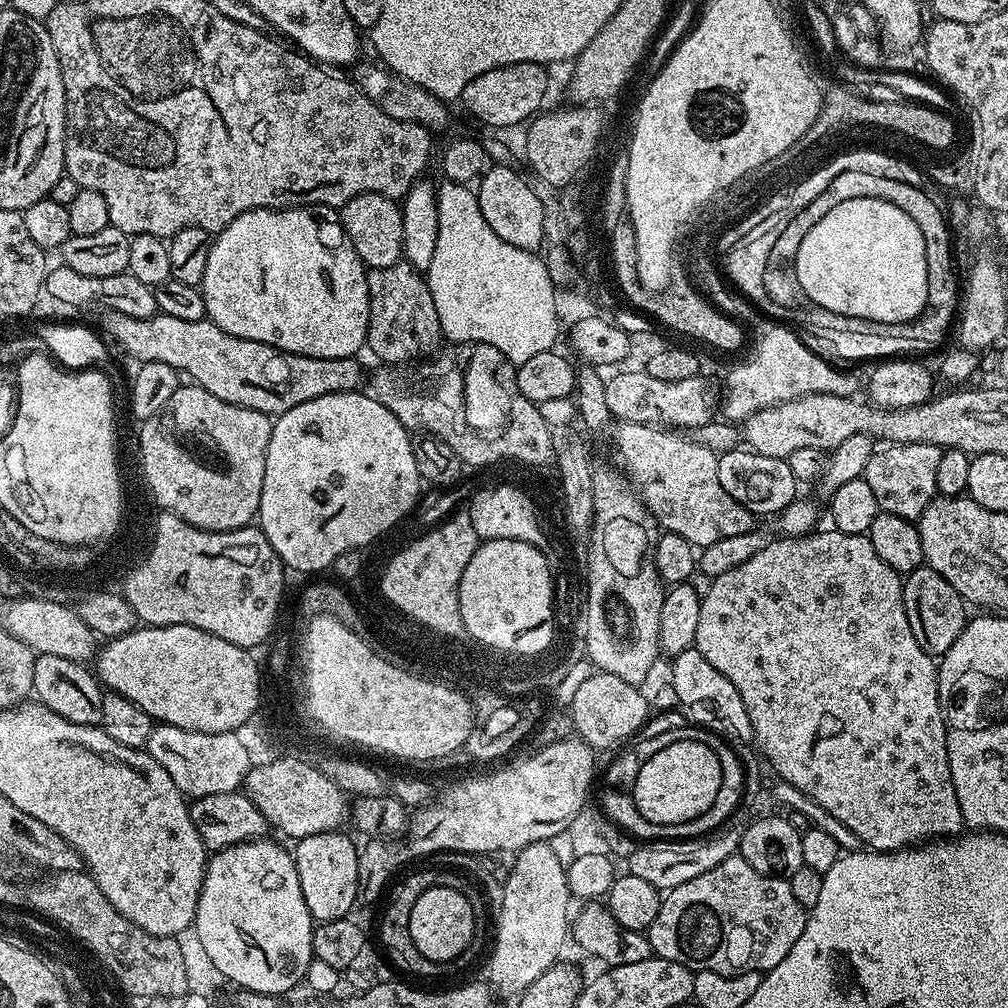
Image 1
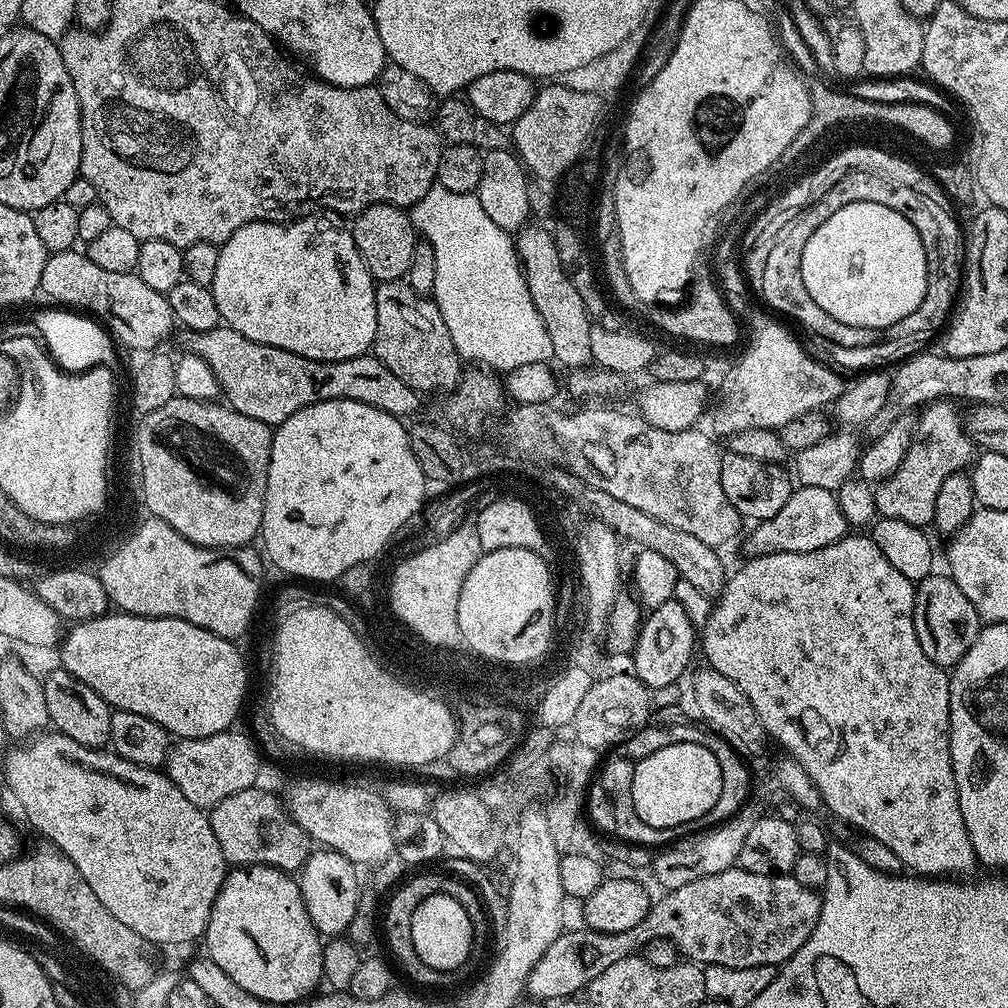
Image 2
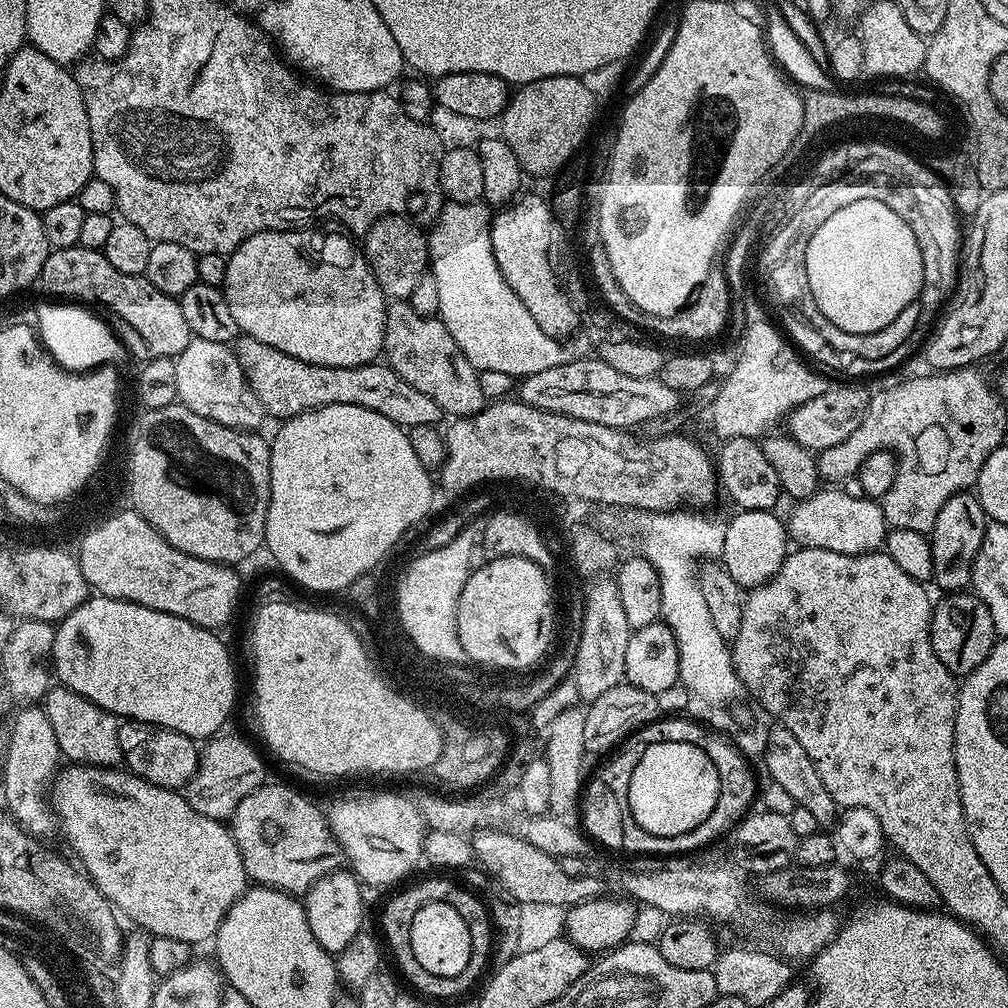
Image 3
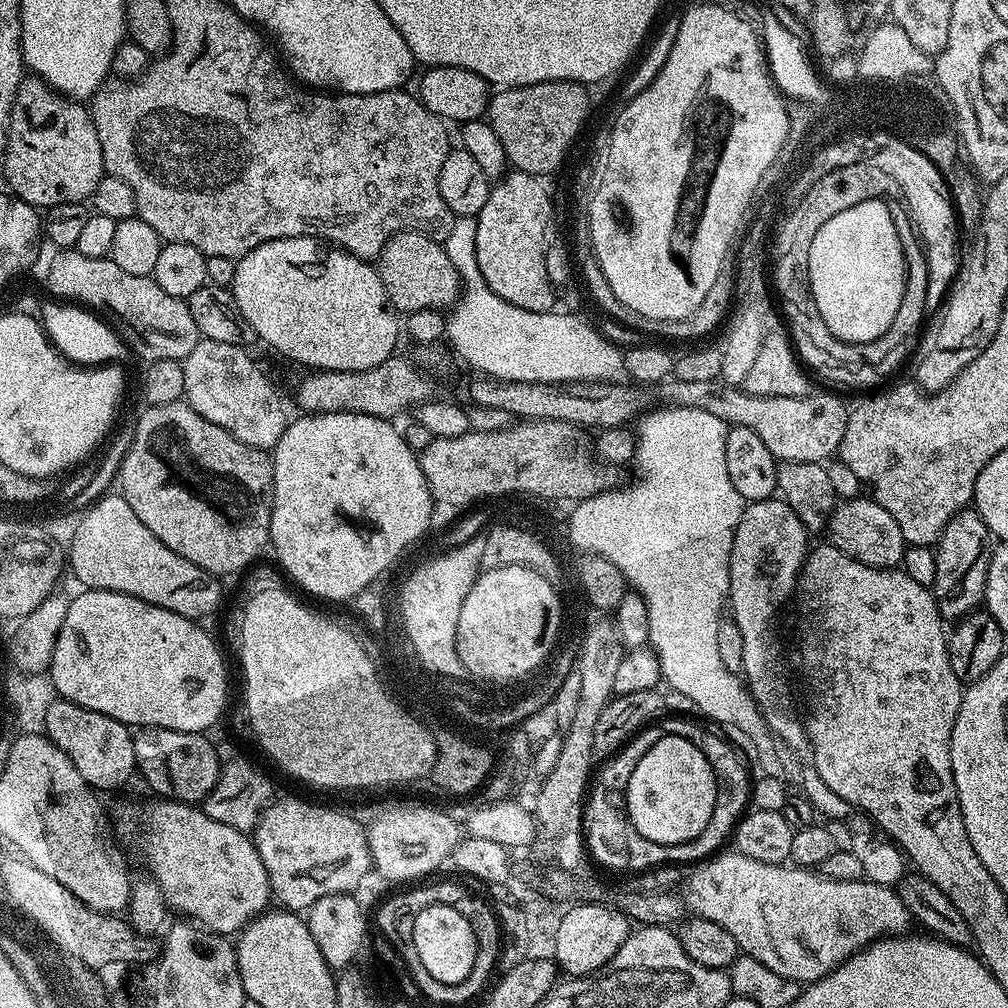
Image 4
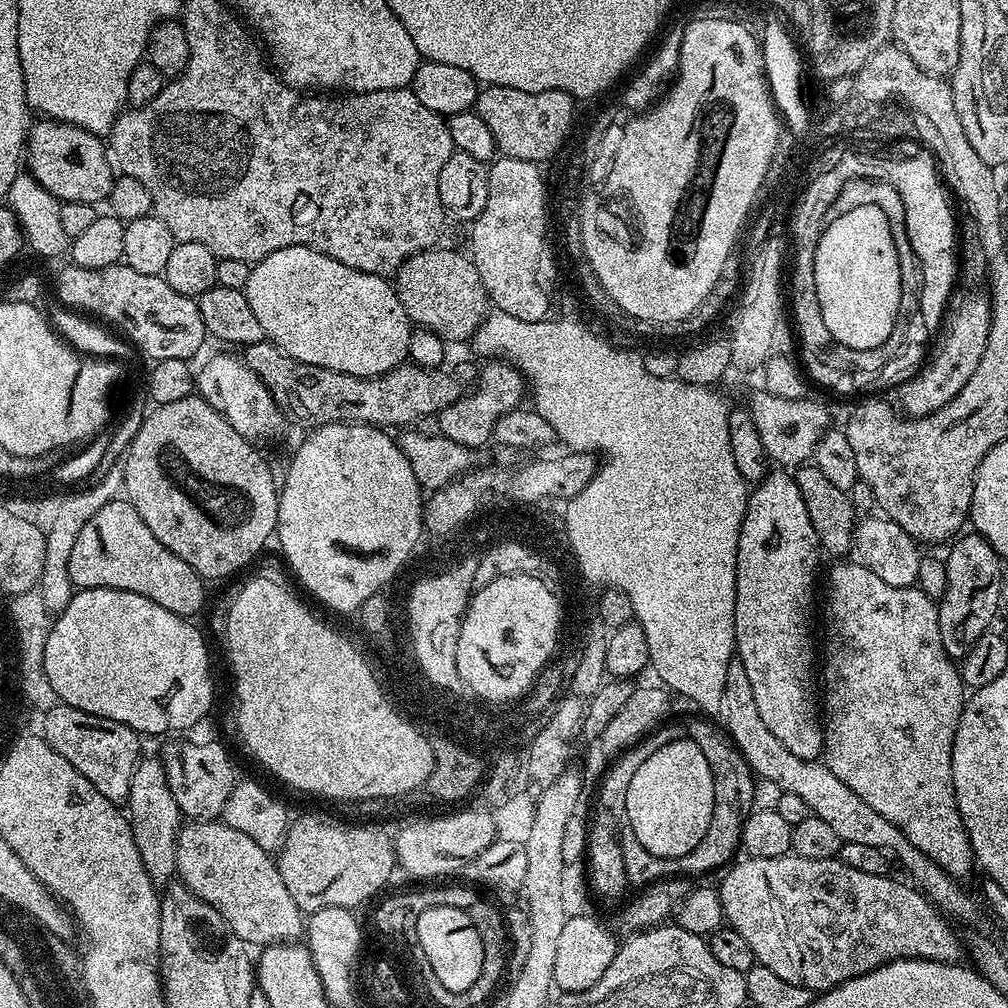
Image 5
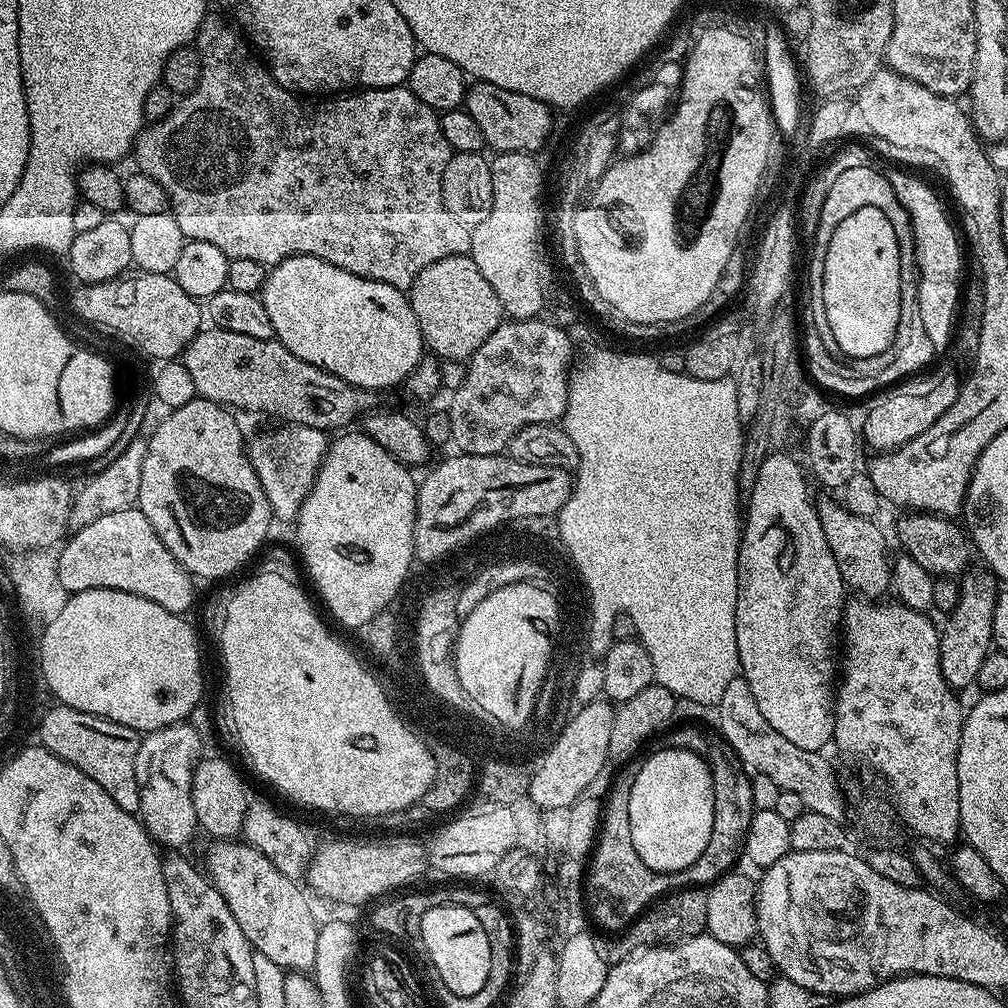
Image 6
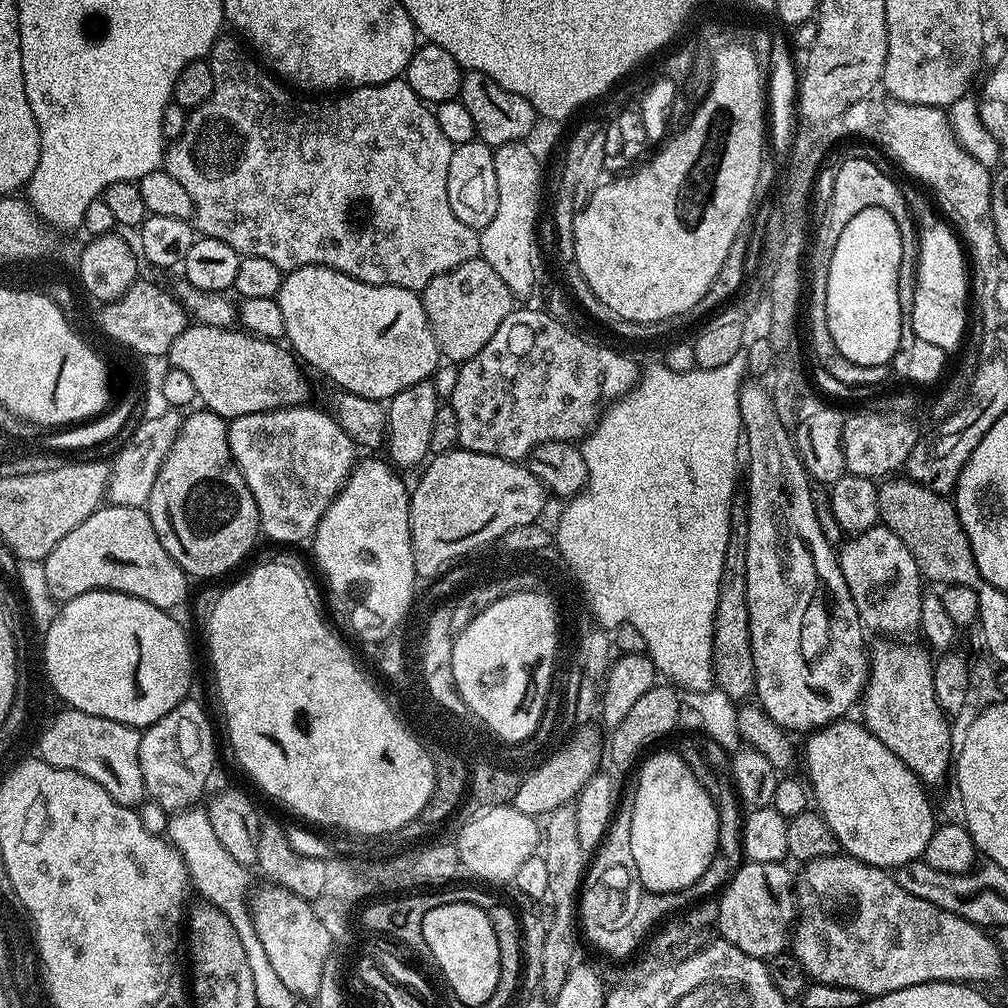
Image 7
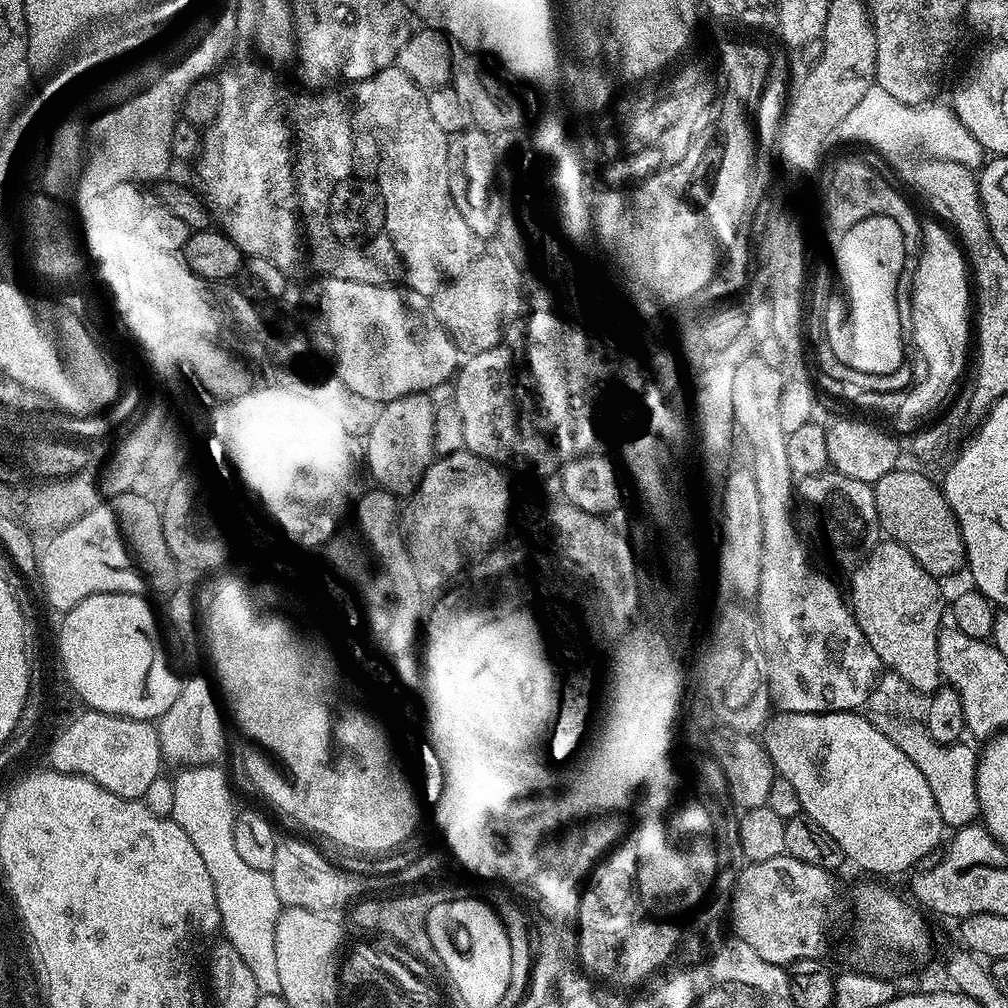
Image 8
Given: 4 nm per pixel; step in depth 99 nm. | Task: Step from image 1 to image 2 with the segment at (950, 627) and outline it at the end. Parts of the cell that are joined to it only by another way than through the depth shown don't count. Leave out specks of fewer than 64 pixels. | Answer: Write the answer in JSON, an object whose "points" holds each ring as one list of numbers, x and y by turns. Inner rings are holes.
{"points":[[934,572,919,581,915,596,915,634,922,650,940,668,948,670,955,667,973,645,982,627,980,615,966,594,958,589,951,575],[943,574,943,575,942,575]]}

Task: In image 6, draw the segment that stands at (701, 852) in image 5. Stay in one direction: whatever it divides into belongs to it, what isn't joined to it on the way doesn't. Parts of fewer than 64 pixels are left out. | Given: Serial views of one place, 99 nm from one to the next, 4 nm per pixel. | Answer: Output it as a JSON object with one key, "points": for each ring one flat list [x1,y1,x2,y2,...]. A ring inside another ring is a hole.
{"points":[[724,742,710,745,708,752,706,751,706,759,708,769,712,771,712,785,714,786,714,830,710,830,710,842,706,846,706,850,702,850,698,862,691,864,684,873,655,872,646,866,646,862,642,862,642,858,638,858,638,850,634,850,634,842,630,838,630,814,624,816,624,812,620,812,620,804,616,804,616,800,612,800,612,812,602,812,602,827,599,832,604,836,604,844,596,841,594,855,590,860,590,867,595,871,596,889,597,892,600,892,600,898,603,899,601,905,596,905,596,915,591,919,597,925,601,924,604,927,601,929,612,934,622,933,636,917,643,915,661,897,683,889,685,885,711,886,717,880,727,877,729,875,728,871,735,866,736,859,741,859,744,851,744,839,750,830,750,822,754,811,752,805,753,781,741,764,739,757]]}

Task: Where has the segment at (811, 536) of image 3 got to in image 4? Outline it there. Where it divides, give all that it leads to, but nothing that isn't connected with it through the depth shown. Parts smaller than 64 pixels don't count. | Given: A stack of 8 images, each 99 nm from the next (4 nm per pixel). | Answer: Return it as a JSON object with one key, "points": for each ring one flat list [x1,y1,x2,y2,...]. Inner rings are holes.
{"points":[[857,498,843,501,832,513,826,529,827,539,832,545,853,556,858,562,875,568,896,568,904,559,905,542,902,530,898,530,898,522,890,518,890,513,882,510,882,506,874,498]]}

